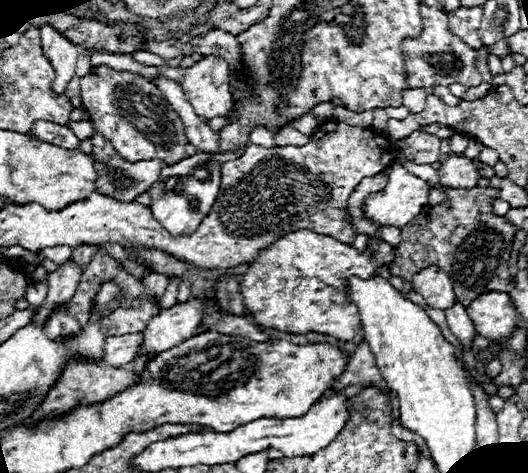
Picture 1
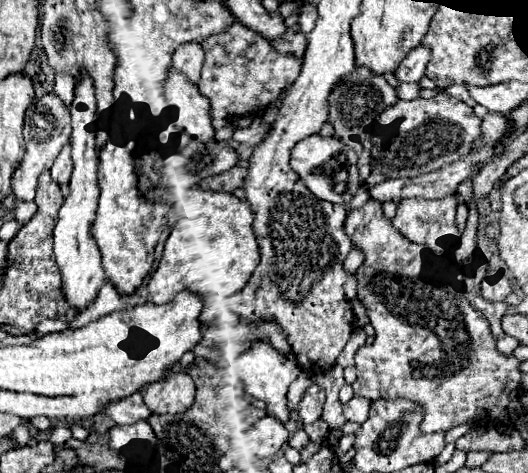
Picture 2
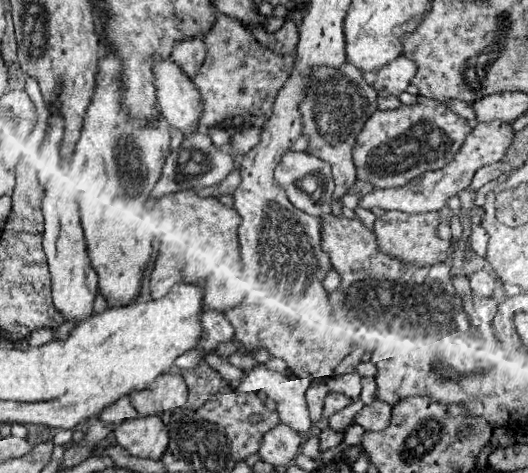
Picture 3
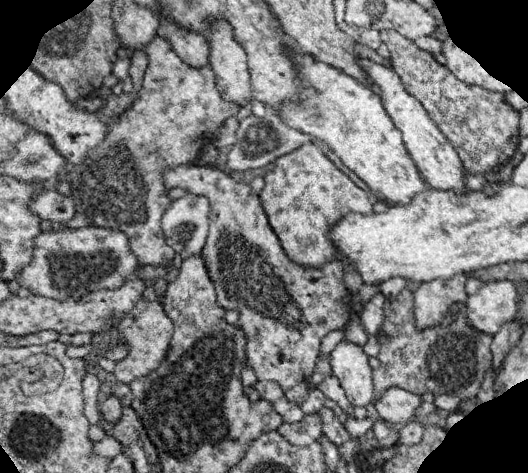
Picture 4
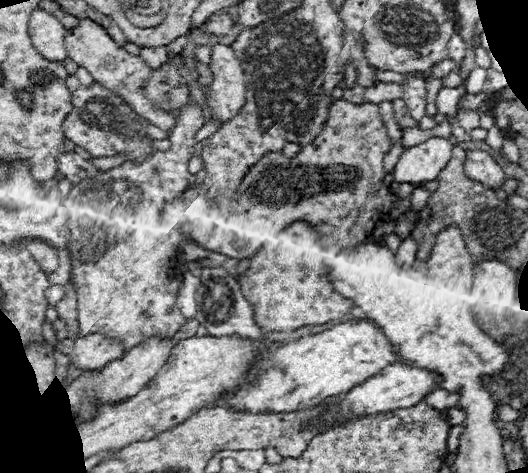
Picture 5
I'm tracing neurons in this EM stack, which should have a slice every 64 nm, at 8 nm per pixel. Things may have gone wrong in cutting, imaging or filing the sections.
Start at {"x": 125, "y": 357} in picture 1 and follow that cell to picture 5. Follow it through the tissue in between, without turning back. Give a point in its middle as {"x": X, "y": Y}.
{"x": 90, "y": 351}

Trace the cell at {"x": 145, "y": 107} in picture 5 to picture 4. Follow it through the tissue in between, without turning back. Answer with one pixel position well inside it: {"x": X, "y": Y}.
{"x": 19, "y": 317}

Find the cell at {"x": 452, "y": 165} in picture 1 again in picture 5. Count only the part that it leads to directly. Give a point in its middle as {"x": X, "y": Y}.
{"x": 482, "y": 165}

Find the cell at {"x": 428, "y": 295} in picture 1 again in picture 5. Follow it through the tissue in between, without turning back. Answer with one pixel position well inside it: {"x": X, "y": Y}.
{"x": 449, "y": 263}

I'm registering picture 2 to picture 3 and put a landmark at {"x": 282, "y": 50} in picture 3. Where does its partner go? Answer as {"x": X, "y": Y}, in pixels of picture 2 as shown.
{"x": 290, "y": 50}

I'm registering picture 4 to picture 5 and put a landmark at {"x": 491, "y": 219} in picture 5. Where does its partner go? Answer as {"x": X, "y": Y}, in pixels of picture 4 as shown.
{"x": 444, "y": 369}

